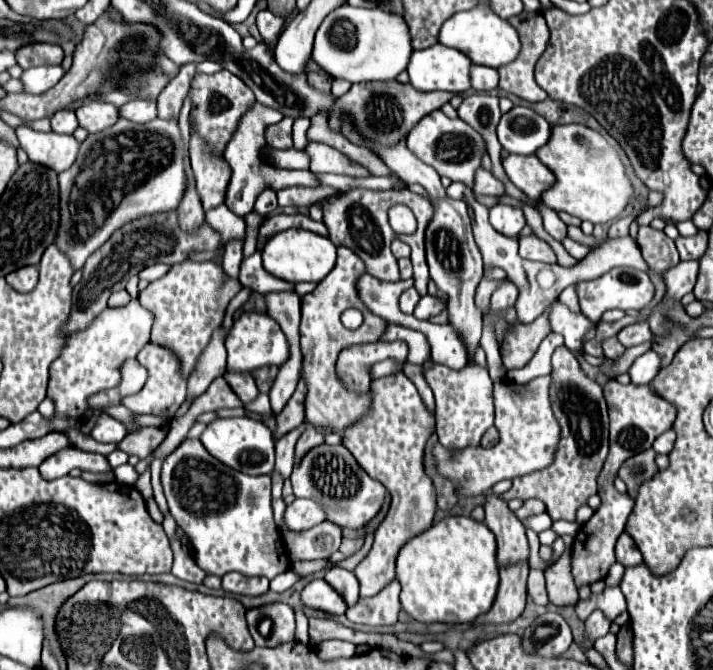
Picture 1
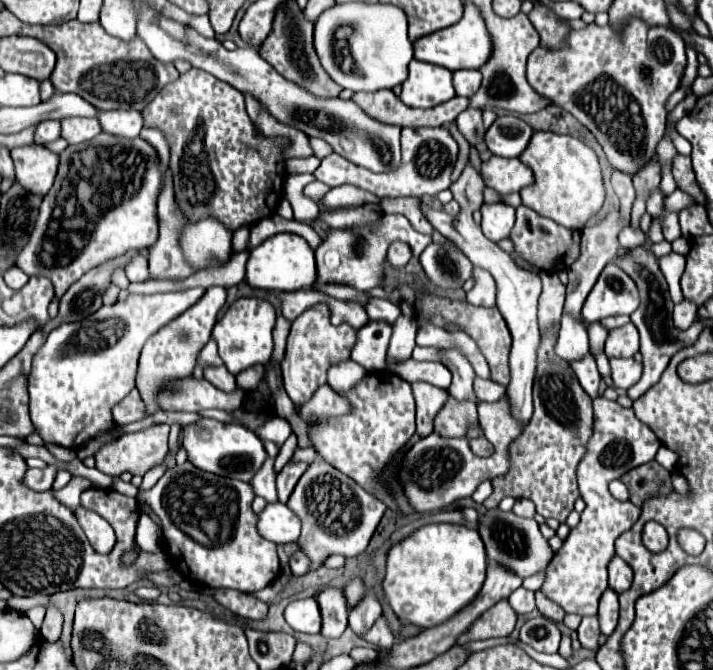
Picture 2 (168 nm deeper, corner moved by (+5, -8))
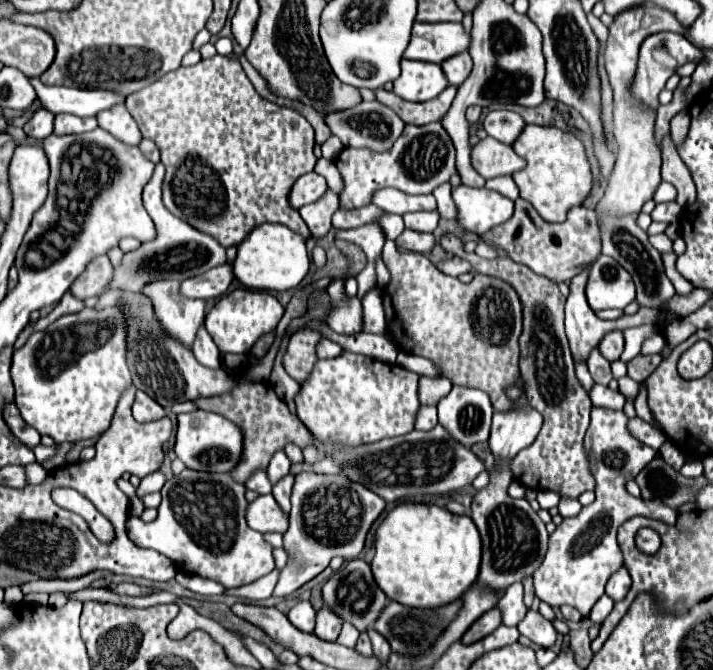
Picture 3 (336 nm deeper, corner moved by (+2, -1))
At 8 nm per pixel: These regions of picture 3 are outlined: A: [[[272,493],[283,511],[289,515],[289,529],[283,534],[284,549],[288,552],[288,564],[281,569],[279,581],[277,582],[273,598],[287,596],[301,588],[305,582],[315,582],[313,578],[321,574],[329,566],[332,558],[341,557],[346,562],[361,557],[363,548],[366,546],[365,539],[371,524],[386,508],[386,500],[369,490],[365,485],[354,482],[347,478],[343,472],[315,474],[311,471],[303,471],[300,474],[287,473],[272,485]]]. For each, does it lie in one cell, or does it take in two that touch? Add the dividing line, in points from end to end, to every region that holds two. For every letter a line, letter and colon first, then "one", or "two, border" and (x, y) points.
A: two, border (295, 475), (289, 496), (290, 507), (288, 512)

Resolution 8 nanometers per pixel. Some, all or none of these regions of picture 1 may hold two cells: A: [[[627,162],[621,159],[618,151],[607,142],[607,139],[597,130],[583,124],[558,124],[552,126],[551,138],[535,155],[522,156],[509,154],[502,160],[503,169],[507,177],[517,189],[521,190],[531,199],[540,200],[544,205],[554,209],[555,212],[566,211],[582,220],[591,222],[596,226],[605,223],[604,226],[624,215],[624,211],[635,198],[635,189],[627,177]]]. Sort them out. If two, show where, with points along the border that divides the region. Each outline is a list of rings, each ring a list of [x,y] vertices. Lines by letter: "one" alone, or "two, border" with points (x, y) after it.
A: two, border (535, 154), (555, 177), (554, 183), (542, 193), (540, 200)

